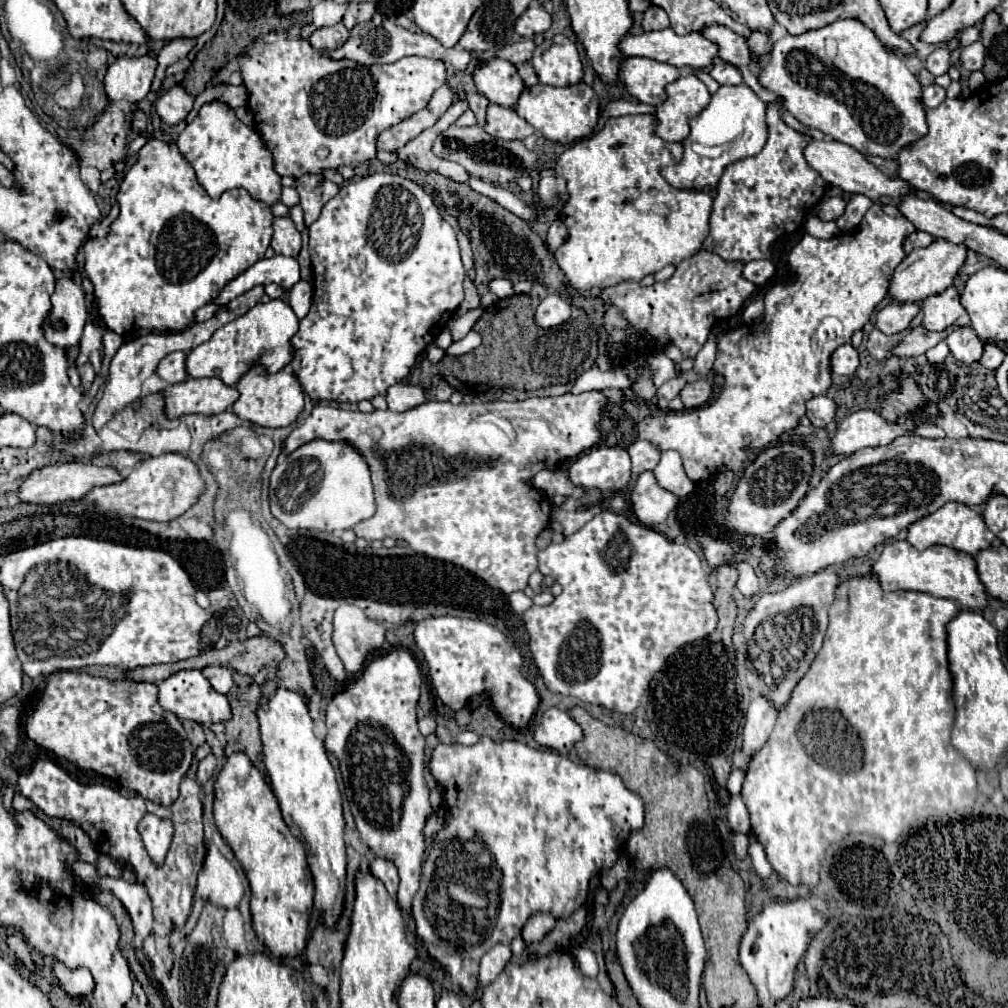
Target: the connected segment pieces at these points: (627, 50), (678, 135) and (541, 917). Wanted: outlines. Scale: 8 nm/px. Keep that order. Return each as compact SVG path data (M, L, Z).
M671 28L665 30L653 30L653 32L643 32L643 34L627 34L625 38L621 38L619 42L619 52L623 56L645 56L645 58L653 58L657 62L667 62L671 66L689 66L689 68L707 68L711 64L711 60L717 54L717 46L711 44L709 40L705 40L699 32L691 32L685 36L675 34Z
M695 74L677 78L667 86L667 100L655 106L653 132L667 142L683 142L689 134L687 120L697 116L709 98L707 86Z
M535 912L535 914L531 914L531 918L525 922L525 926L521 930L521 936L523 936L525 944L541 942L543 936L553 930L555 922L557 922L555 916L549 914L549 912Z

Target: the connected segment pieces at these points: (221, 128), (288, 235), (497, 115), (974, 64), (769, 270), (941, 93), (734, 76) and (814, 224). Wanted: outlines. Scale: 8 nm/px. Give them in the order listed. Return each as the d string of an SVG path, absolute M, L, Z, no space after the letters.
M221 102L205 104L193 122L177 138L177 148L183 158L193 166L197 182L205 188L211 198L219 198L225 190L245 188L255 200L273 204L281 196L279 174L273 170L273 156L261 144L261 136L243 122L237 120L235 112Z
M275 218L273 220L273 240L271 248L275 254L283 256L297 256L301 250L301 234L289 218Z
M499 104L487 106L483 130L503 140L523 140L525 136L535 134L535 128L527 124L527 120L523 120L513 108L503 108Z
M977 40L975 44L971 44L971 46L967 46L967 48L961 50L961 54L959 54L959 66L963 66L969 72L981 70L983 58L985 58L985 48L983 48L983 42Z
M753 260L743 268L743 278L753 282L755 286L763 286L775 274L775 266L769 260Z
M935 84L923 86L923 92L921 92L921 100L919 100L919 102L921 102L925 108L935 108L935 106L939 106L943 100L945 100L945 88L935 86Z
M719 58L713 60L711 68L709 68L709 74L719 82L719 84L741 84L743 78L741 78L741 72L733 66L733 64L727 64Z
M811 214L805 218L805 230L815 238L833 238L839 232L835 222L823 222L819 220L819 216L811 216Z

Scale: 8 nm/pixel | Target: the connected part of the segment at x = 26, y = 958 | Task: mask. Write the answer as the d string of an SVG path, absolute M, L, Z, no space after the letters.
M13 932L13 934L7 936L7 946L11 948L11 952L15 952L15 956L17 956L27 968L35 970L35 962L33 962L31 956L29 956L27 942L25 942L25 938L23 938L19 932Z

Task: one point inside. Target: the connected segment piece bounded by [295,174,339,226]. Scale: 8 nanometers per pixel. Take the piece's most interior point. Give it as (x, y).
(315, 191)

